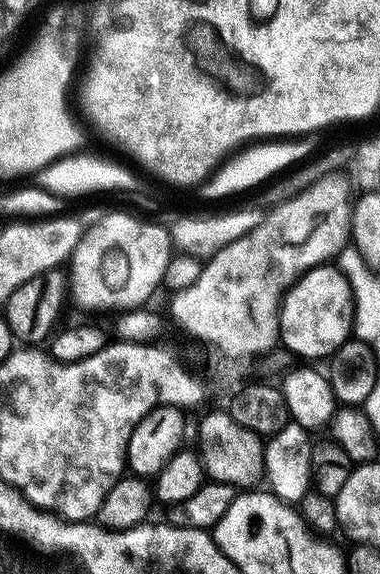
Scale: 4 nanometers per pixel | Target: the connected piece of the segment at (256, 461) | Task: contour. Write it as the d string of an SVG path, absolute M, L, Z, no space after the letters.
M229 411L212 412L198 426L196 452L209 481L228 483L240 490L259 485L265 477L264 450L265 443L261 435L241 428L240 424L232 420Z

